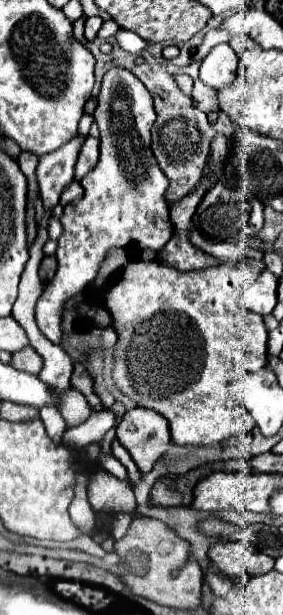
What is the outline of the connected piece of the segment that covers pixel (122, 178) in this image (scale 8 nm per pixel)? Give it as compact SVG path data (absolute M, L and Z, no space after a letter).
M111 67L103 77L97 101L99 105L93 117L101 131L99 165L81 179L85 189L83 199L69 203L63 211L61 225L65 233L59 237L59 249L55 253L59 267L35 307L35 319L41 333L53 343L61 341L59 323L65 301L95 279L99 265L111 247L137 243L141 249L147 247L159 253L173 235L169 205L165 201L169 181L151 153L151 125L155 123L151 93L129 69Z

